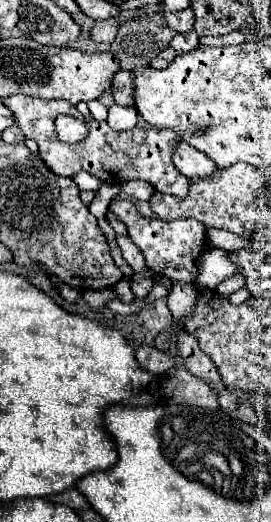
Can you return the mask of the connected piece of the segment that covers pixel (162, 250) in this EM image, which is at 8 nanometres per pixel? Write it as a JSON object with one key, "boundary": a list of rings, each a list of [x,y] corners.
{"boundary":[[[114,200],[110,204],[110,212],[114,216],[118,216],[126,228],[128,228],[128,236],[136,242],[136,246],[144,252],[146,258],[146,266],[158,274],[164,274],[170,280],[180,280],[180,282],[194,282],[194,278],[198,276],[198,268],[196,268],[196,258],[200,256],[200,252],[206,248],[206,234],[204,234],[204,224],[200,224],[198,220],[172,220],[172,222],[164,222],[160,218],[144,218],[136,204],[132,204],[130,200]]]}

